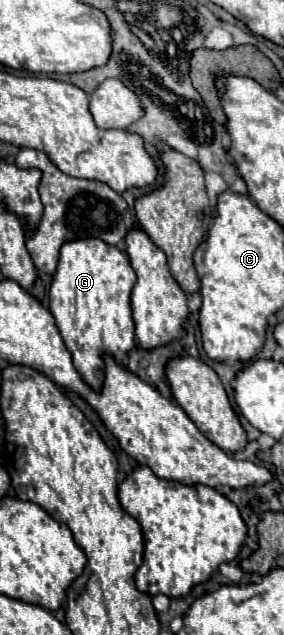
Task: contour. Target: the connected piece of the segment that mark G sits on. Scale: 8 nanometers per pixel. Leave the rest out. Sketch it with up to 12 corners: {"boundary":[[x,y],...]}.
{"boundary":[[68,241],[50,311],[92,389],[134,349],[128,257]]}

